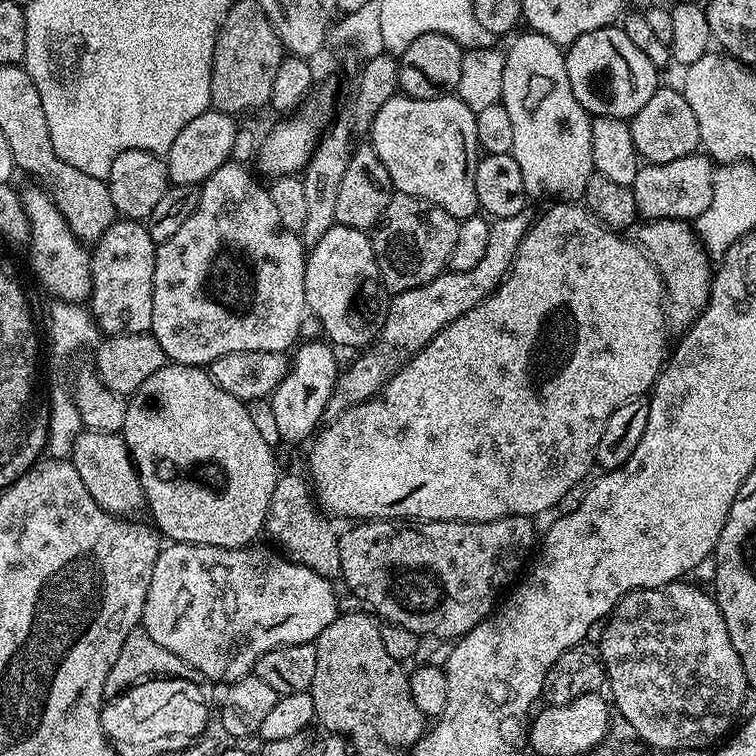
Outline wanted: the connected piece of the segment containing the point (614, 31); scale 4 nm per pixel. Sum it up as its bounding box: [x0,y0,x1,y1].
[564,26,658,120]

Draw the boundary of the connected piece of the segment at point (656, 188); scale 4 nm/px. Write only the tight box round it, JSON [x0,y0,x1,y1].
[630,154,714,222]

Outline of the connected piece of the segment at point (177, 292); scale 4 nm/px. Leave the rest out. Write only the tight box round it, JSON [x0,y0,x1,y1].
[151,162,308,366]

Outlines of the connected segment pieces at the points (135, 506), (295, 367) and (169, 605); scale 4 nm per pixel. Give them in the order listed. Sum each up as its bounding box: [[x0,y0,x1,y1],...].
[[70,430,145,518],[270,339,338,444],[143,542,338,686]]

